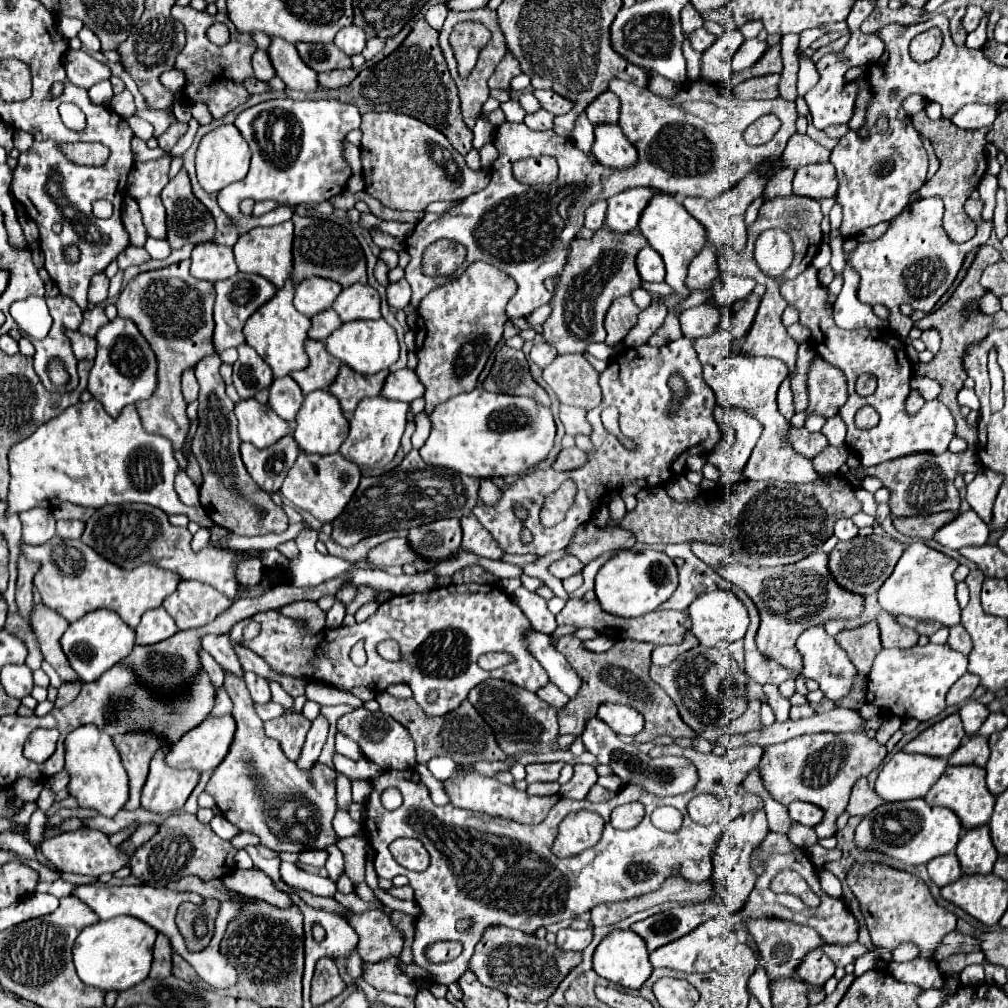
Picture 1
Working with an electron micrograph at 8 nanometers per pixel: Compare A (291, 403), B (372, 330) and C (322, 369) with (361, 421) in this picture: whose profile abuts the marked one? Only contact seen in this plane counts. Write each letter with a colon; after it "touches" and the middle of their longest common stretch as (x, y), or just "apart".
A: apart
B: apart
C: apart

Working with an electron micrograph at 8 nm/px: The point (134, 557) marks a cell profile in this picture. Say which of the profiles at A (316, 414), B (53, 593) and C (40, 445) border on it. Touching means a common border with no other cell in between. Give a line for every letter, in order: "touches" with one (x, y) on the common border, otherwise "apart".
A: apart
B: touches (126, 568)
C: touches (159, 508)

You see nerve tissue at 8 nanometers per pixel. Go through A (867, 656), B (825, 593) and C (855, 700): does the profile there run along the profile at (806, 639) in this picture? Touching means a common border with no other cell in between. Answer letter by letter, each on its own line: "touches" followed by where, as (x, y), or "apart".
A: touches (846, 654)
B: touches (797, 639)
C: touches (849, 689)

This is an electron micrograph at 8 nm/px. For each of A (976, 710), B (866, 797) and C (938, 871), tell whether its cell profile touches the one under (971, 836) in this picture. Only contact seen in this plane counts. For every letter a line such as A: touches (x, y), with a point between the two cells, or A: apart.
A: apart
B: apart
C: touches (959, 862)

